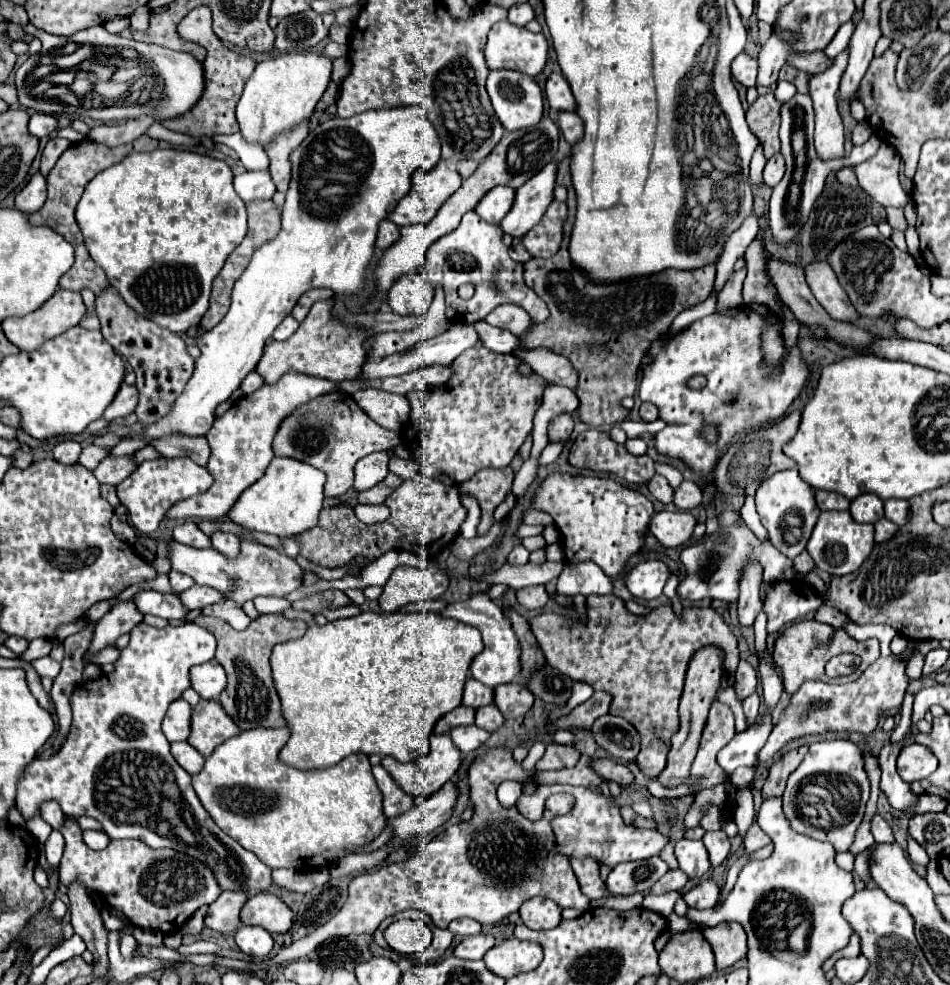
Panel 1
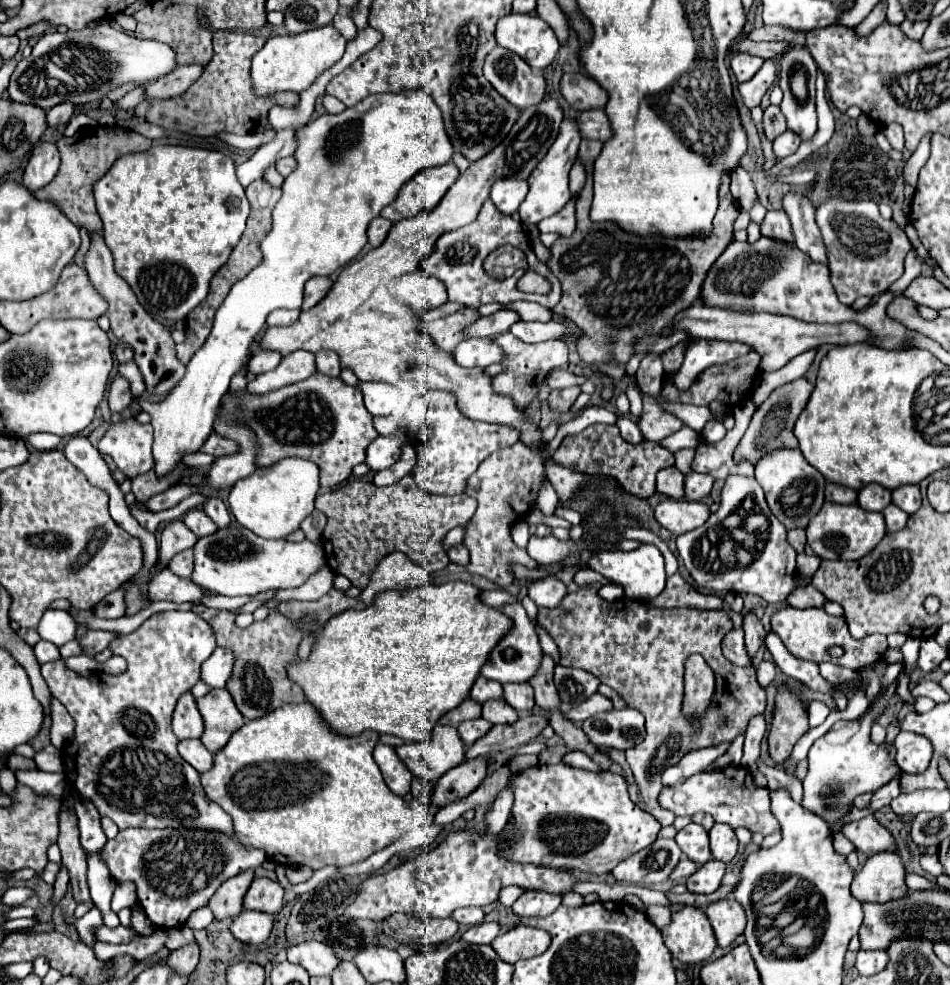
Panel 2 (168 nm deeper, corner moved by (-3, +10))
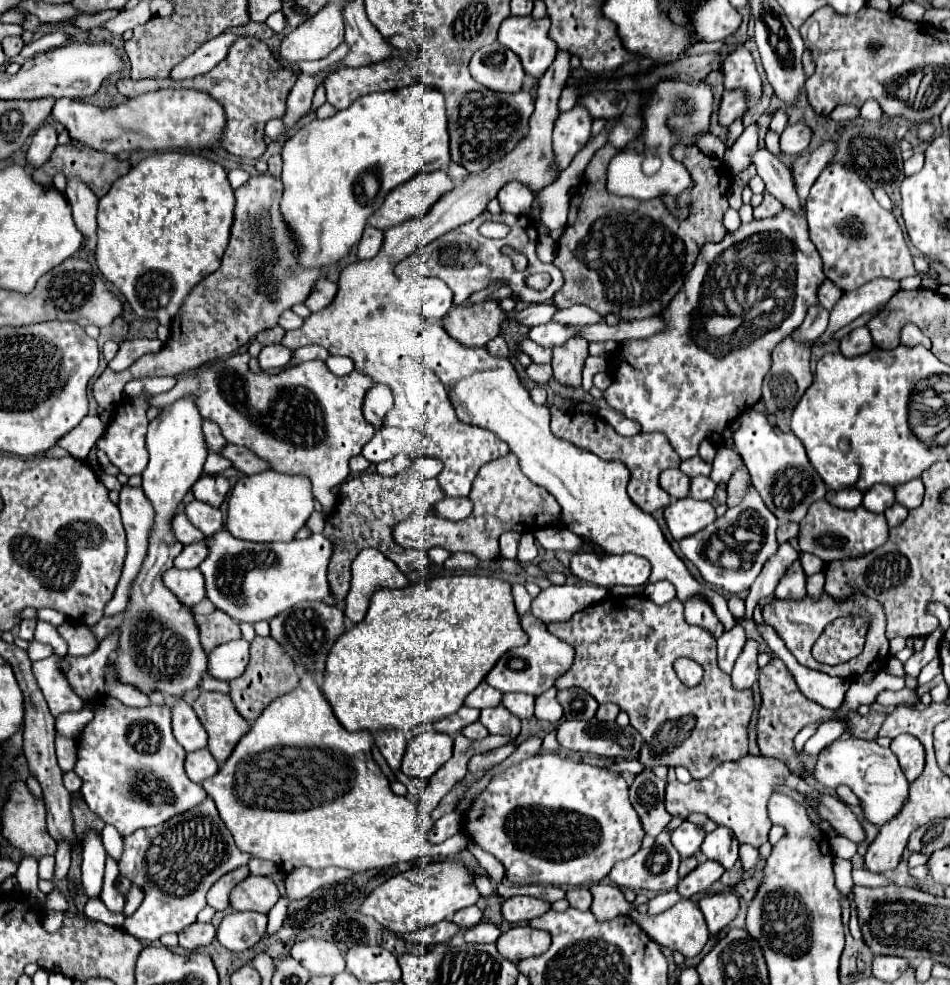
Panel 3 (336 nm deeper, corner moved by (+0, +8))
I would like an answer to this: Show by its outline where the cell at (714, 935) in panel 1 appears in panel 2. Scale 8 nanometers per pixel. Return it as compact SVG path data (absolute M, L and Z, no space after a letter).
M722 899L706 907L720 947L730 947L746 929L746 915L734 899Z

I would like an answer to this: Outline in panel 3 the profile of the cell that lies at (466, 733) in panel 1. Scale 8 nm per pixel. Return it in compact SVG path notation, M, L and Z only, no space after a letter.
M477 721L477 723L471 723L471 725L467 725L463 731L461 731L465 737L469 737L469 739L483 739L483 737L487 737L489 735L489 731Z

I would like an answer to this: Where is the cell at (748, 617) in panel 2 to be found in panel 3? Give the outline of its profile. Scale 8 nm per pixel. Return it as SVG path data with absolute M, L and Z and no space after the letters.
M749 639L743 653L739 655L739 659L735 661L735 667L731 671L731 683L735 689L743 691L743 689L751 689L753 683L757 681L757 653L759 653L759 647L757 647L757 641Z

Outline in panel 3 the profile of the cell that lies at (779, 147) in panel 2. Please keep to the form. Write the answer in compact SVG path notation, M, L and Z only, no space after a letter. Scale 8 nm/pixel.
M805 123L787 125L785 131L781 133L781 151L785 155L803 153L811 143L811 135L813 135L813 131Z

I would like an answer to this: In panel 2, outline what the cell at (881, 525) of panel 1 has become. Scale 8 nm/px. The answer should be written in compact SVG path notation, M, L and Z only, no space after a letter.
M896 505L886 507L886 509L882 511L882 515L884 515L884 519L886 519L886 529L888 529L888 531L898 531L898 529L902 529L902 527L906 525L906 521L908 521L908 513L904 513L902 509L898 509Z

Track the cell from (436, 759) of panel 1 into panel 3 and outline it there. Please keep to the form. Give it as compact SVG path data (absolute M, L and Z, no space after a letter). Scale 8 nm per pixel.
M423 731L407 743L407 751L401 763L401 771L407 777L431 779L433 773L449 761L453 753L453 739L445 733Z

